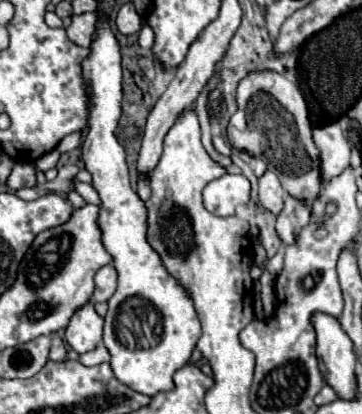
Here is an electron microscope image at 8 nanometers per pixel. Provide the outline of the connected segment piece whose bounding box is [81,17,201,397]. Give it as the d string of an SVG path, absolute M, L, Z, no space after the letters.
M107 19L97 23L91 55L83 65L83 73L89 79L91 107L89 129L81 145L85 169L91 173L91 185L101 199L97 223L103 245L119 273L119 287L109 299L109 311L105 315L103 343L111 353L115 377L127 387L153 397L161 391L175 389L173 375L189 363L201 327L197 325L187 287L167 271L159 253L147 241L147 207L131 189L125 151L115 139L115 127L121 117L121 55Z

